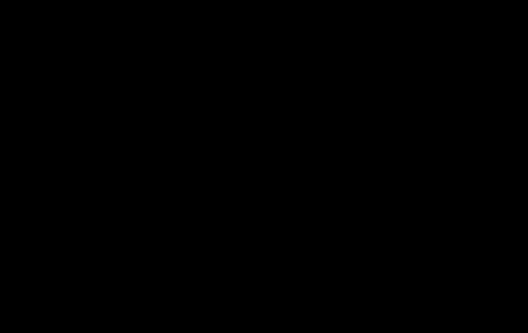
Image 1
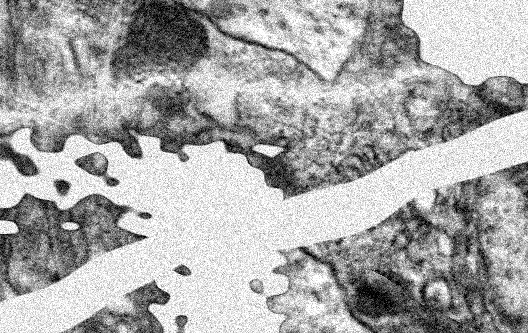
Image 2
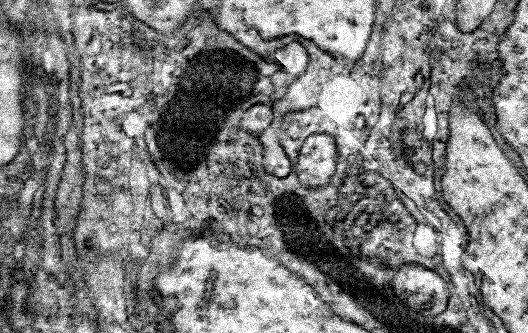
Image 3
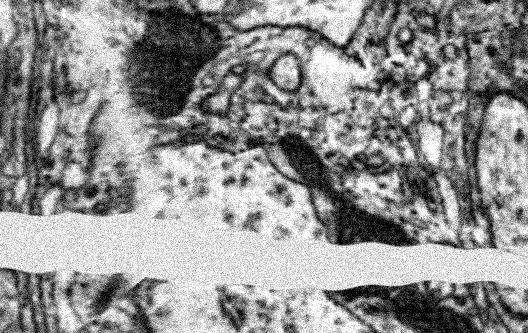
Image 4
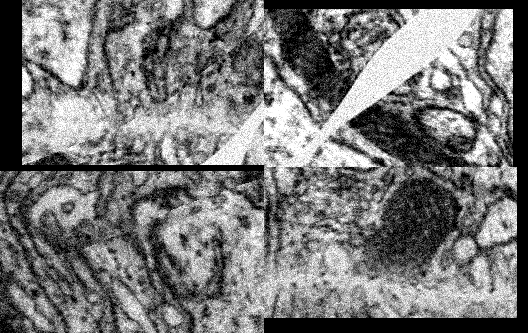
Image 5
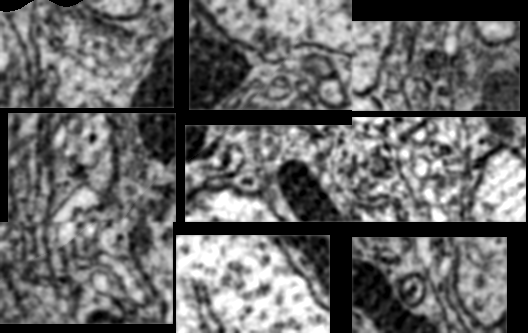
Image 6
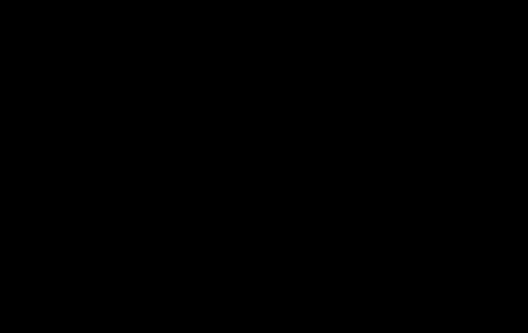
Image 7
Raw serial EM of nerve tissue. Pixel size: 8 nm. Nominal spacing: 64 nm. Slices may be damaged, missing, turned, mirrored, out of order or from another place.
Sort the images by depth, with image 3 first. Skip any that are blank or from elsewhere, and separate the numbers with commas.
3, 5, 6, 4, 2

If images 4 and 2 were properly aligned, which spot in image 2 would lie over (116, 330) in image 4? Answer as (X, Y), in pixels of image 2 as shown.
(135, 324)

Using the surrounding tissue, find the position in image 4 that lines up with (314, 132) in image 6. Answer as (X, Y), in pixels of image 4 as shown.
(276, 109)

